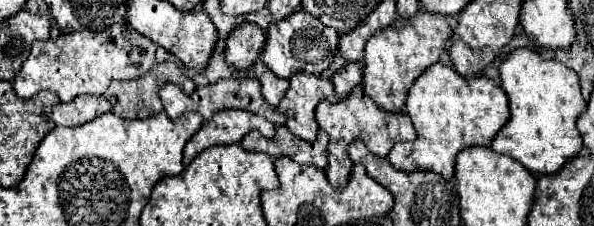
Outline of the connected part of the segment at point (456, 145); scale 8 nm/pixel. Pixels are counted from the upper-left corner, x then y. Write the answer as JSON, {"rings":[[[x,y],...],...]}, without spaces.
{"rings":[[[435,63],[425,69],[407,93],[405,111],[409,113],[417,139],[413,143],[395,143],[389,163],[399,171],[435,171],[445,179],[453,177],[455,155],[469,145],[489,147],[497,131],[509,119],[505,91],[489,77],[461,77],[455,69]]]}

